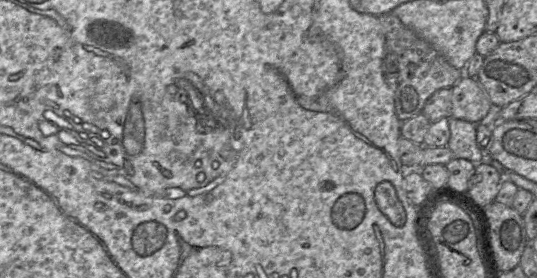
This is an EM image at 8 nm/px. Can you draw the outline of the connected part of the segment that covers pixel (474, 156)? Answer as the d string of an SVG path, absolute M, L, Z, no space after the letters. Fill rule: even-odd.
M448 117L450 138L447 147L453 152L454 158L463 158L474 164L482 163L485 158L476 140L476 125L474 123Z

